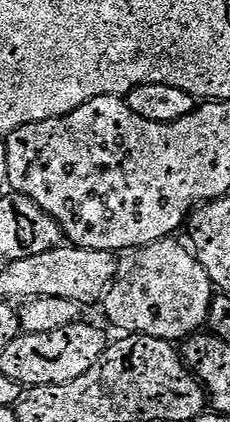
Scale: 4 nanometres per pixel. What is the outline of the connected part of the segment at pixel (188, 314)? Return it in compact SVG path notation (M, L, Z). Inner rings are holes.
M170 236L157 243L149 243L144 249L134 250L135 262L132 263L131 270L128 273L126 270L116 277L101 302L101 310L103 309L104 315L107 316L106 324L112 330L120 329L118 332L123 335L138 335L182 343L206 326L213 296L211 280L205 267L201 267L201 263L195 258L194 252L184 242L183 246L181 242L175 240L179 239Z

